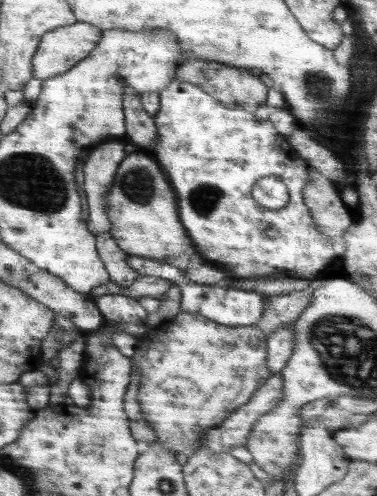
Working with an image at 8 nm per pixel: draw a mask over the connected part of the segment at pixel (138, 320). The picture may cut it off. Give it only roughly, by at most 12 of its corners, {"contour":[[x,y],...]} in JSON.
{"contour":[[105,294],[95,301],[105,320],[144,324],[137,299]]}

